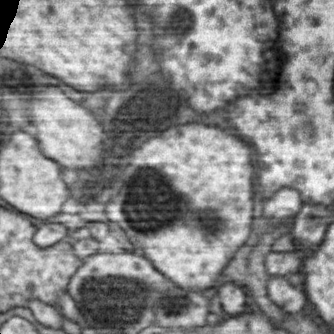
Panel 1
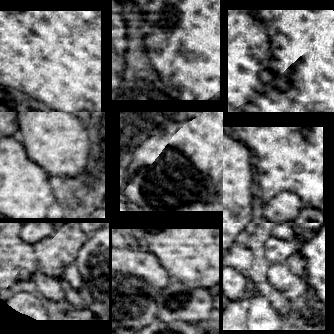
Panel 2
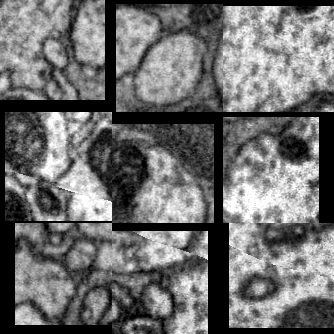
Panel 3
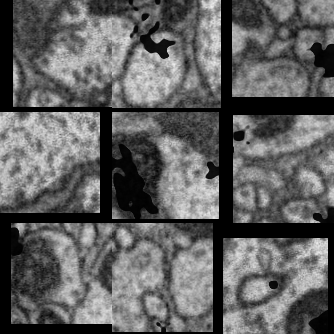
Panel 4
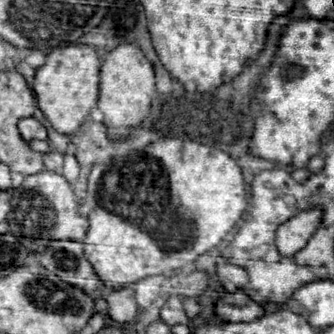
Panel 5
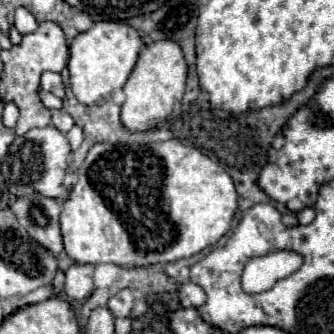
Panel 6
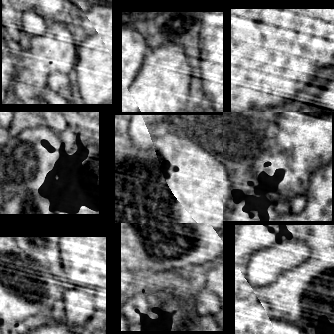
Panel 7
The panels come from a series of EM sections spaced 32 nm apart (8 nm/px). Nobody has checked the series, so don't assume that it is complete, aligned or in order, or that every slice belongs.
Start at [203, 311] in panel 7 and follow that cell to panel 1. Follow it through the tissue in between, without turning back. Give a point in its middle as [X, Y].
[286, 204]

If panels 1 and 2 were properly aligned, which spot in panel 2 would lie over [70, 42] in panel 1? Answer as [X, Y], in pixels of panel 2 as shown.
[49, 62]

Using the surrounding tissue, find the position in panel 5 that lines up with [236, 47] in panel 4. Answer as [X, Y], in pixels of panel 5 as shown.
[55, 333]

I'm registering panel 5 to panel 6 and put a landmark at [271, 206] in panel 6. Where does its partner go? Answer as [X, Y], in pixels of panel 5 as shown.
[278, 168]

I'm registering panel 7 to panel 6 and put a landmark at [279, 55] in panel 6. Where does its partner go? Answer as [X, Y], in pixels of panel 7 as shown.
[281, 54]

